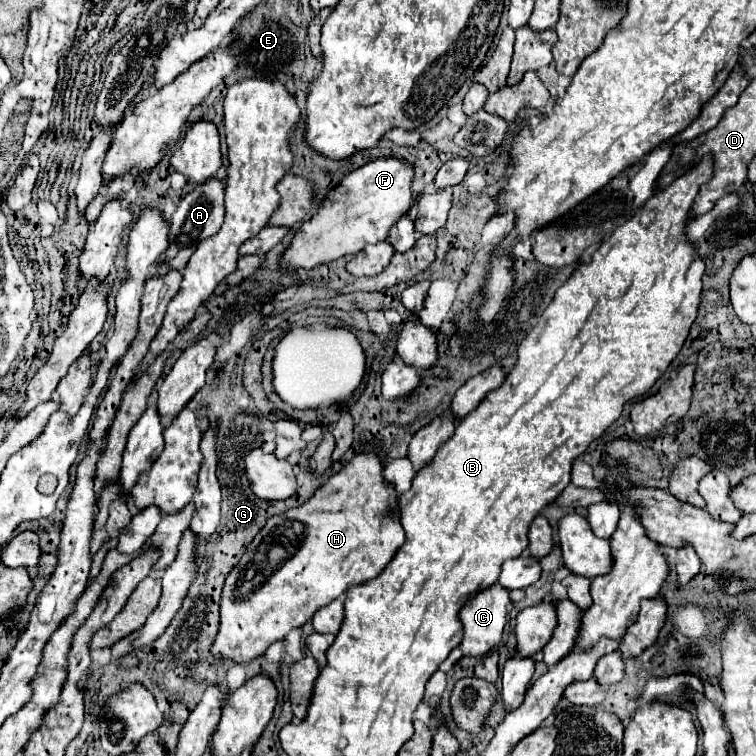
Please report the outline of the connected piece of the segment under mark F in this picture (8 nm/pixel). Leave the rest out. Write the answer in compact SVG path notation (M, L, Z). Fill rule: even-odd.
M377 158L347 174L341 184L329 192L321 210L311 220L301 224L289 250L283 254L283 264L289 270L313 268L347 254L357 254L367 244L385 240L389 228L401 216L405 216L405 212L413 204L413 196L409 190L411 178L411 164L399 158Z

